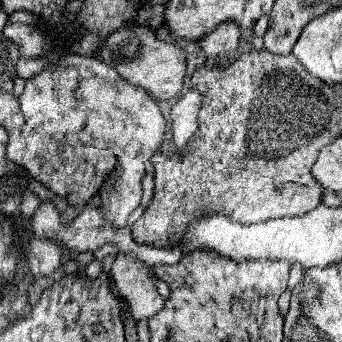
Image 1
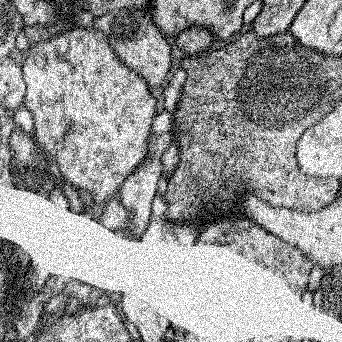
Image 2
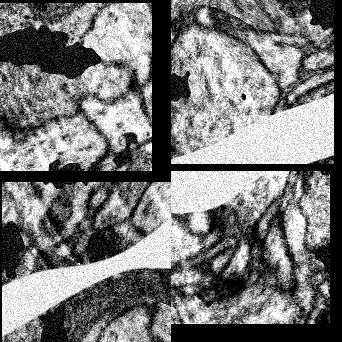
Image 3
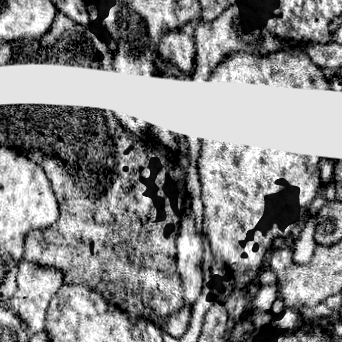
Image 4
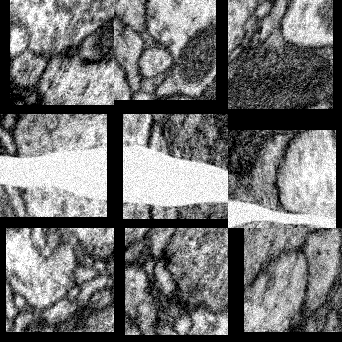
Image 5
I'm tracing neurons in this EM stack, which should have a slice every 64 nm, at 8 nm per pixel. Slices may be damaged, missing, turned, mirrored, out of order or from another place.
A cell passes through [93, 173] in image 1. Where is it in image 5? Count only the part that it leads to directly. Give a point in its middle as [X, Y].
[79, 127]

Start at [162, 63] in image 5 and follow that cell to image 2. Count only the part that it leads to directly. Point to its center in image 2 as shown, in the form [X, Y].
[197, 41]

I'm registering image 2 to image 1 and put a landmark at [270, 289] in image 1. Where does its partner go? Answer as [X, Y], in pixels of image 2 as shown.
[294, 276]

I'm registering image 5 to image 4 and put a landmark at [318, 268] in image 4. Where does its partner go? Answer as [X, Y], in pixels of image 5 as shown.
[29, 259]

